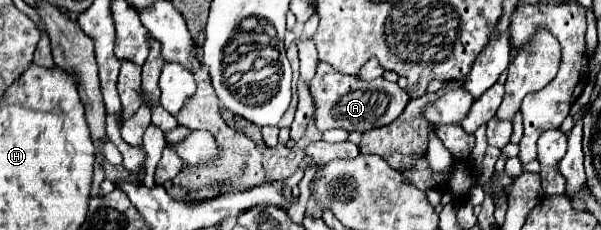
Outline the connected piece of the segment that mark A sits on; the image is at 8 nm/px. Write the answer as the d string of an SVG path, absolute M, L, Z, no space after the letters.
M319 62L317 74L311 84L311 98L315 102L315 126L325 132L331 128L343 128L347 132L367 132L373 128L381 128L393 122L409 102L409 94L401 90L395 82L387 82L385 78L375 78L371 82L359 80L357 76L341 74L325 62Z

